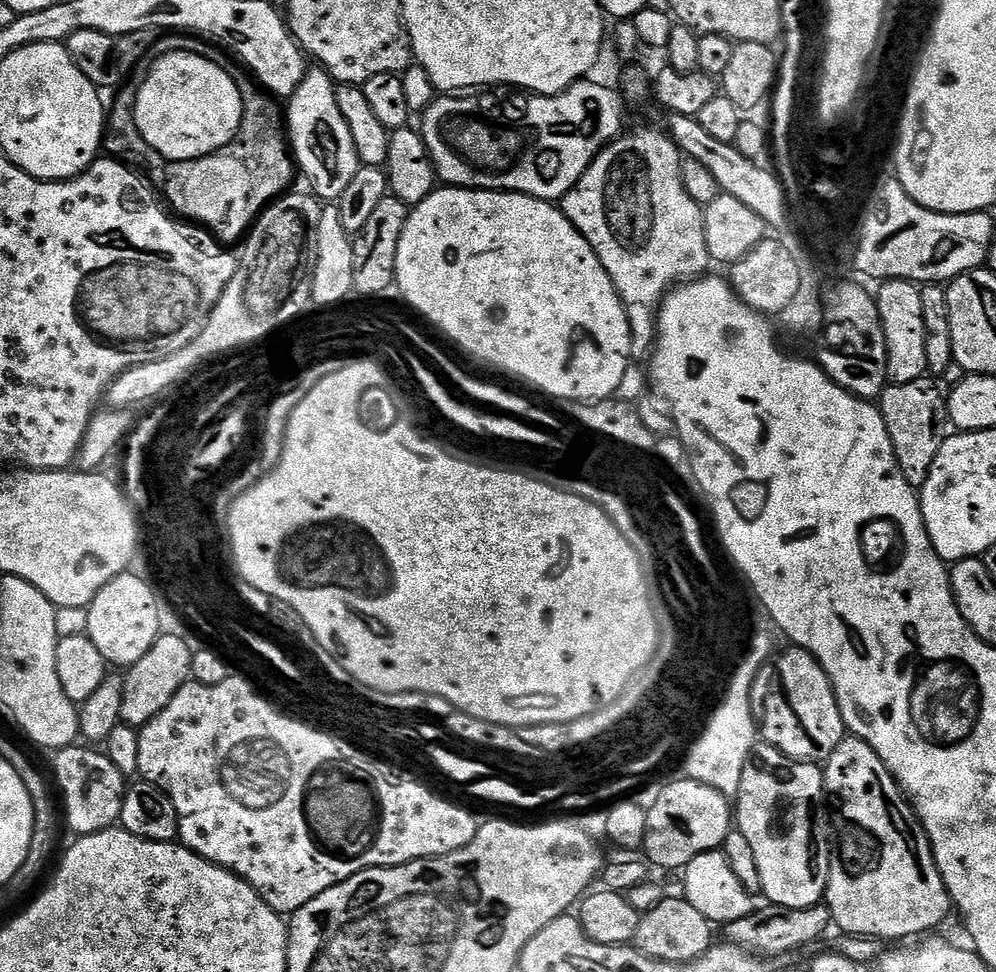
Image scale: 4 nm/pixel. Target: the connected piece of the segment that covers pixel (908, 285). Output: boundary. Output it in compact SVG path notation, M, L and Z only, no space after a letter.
M885 280L875 293L878 314L886 338L888 378L891 383L905 384L925 379L928 372L926 362L926 321L922 318L921 285L911 280Z

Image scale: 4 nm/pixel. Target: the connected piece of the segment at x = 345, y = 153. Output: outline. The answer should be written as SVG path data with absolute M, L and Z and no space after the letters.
M312 66L305 72L298 90L286 100L286 135L295 167L298 172L300 168L313 188L311 191L324 202L339 201L342 190L350 186L350 181L362 167L354 146L354 134L350 134L342 110L338 110L337 87L336 81L323 68Z

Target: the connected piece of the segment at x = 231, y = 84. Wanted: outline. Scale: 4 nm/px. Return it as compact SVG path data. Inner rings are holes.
M168 50L168 53L149 70L148 77L136 88L136 102L132 105L132 109L134 110L134 118L138 122L138 130L142 130L142 138L146 138L146 142L150 142L150 146L154 146L154 150L158 150L160 157L168 162L193 160L194 158L202 158L211 152L217 152L219 148L226 146L236 137L240 123L244 120L244 103L242 102L242 94L236 85L235 76L227 72L222 64L215 64L208 59L207 55L183 50Z

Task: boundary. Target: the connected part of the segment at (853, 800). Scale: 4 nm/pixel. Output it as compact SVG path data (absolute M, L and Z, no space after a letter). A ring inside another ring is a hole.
M846 738L838 746L838 750L834 750L834 754L830 754L830 758L823 765L824 773L824 790L830 797L830 808L834 813L834 843L832 844L832 857L830 858L830 874L828 875L828 890L826 893L826 903L832 911L832 923L841 933L850 936L862 936L865 938L875 938L881 942L896 942L900 935L903 934L904 928L921 928L921 933L928 934L943 922L948 916L948 911L953 911L954 905L946 886L942 882L942 874L936 865L936 859L932 853L932 848L928 845L928 836L920 826L919 820L916 819L915 812L912 811L911 803L907 796L900 791L900 785L896 783L896 779L892 777L886 770L886 766L882 762L882 758L878 758L878 754L866 742L855 738Z

